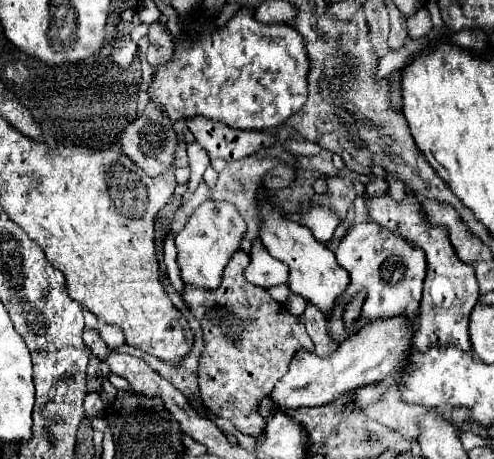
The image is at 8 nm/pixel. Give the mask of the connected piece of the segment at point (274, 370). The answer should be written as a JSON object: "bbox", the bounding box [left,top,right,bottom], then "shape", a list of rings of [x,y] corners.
{"bbox":[184,251,314,435],"shape":[[[238,251],[224,269],[224,281],[216,291],[186,285],[184,301],[192,315],[204,327],[204,351],[198,363],[198,385],[204,405],[222,419],[228,419],[238,431],[254,435],[264,427],[258,403],[286,375],[294,355],[304,349],[314,353],[314,343],[306,335],[300,315],[292,315],[276,303],[266,289],[244,279],[250,257]]]}

